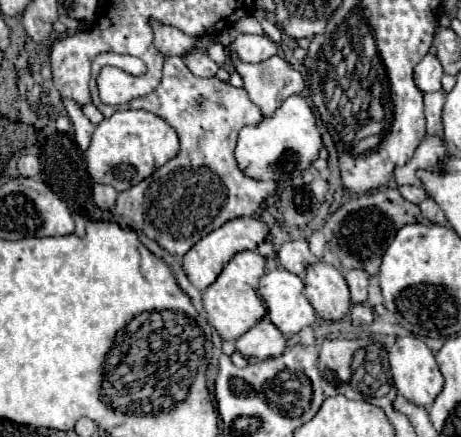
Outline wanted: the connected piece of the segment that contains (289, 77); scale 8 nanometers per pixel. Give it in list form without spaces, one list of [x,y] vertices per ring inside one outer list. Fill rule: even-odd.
[[[233,55],[231,59],[233,59],[233,63],[235,63],[237,73],[241,75],[243,83],[245,83],[243,89],[247,91],[249,99],[261,109],[261,115],[263,115],[263,117],[271,117],[287,97],[291,97],[291,95],[301,95],[303,89],[305,89],[305,79],[303,79],[303,75],[301,75],[297,69],[293,69],[293,67],[291,67],[283,57],[279,57],[279,55],[275,55],[275,57],[267,59],[267,61],[255,63],[255,65],[253,65],[253,63],[239,61],[235,55]]]

